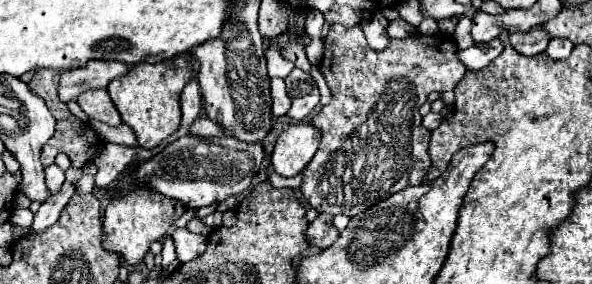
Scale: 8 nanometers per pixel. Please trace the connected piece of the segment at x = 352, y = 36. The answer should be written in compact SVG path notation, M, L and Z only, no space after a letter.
M331 25L331 31L329 35L325 37L325 51L323 51L323 59L321 59L321 65L319 65L323 77L327 79L329 83L329 89L333 93L333 99L329 105L325 105L315 117L313 117L313 125L319 127L323 131L323 139L321 139L321 145L315 153L315 157L309 161L309 165L303 169L303 183L301 183L301 193L303 197L309 201L309 205L317 211L317 213L329 213L329 215L347 215L347 217L355 217L359 213L365 213L369 207L377 205L379 201L391 197L393 193L405 189L407 185L419 185L427 179L427 173L429 173L429 167L431 167L431 159L429 159L429 131L421 125L421 113L419 113L419 107L427 101L427 95L433 91L433 89L441 89L441 87L455 87L457 81L465 75L465 67L463 63L457 59L457 45L447 39L447 37L427 37L427 35L417 35L417 37L407 37L407 39L393 39L389 43L389 47L385 51L373 51L367 41L365 41L365 35L361 31L359 25L355 27L343 27L343 25Z

